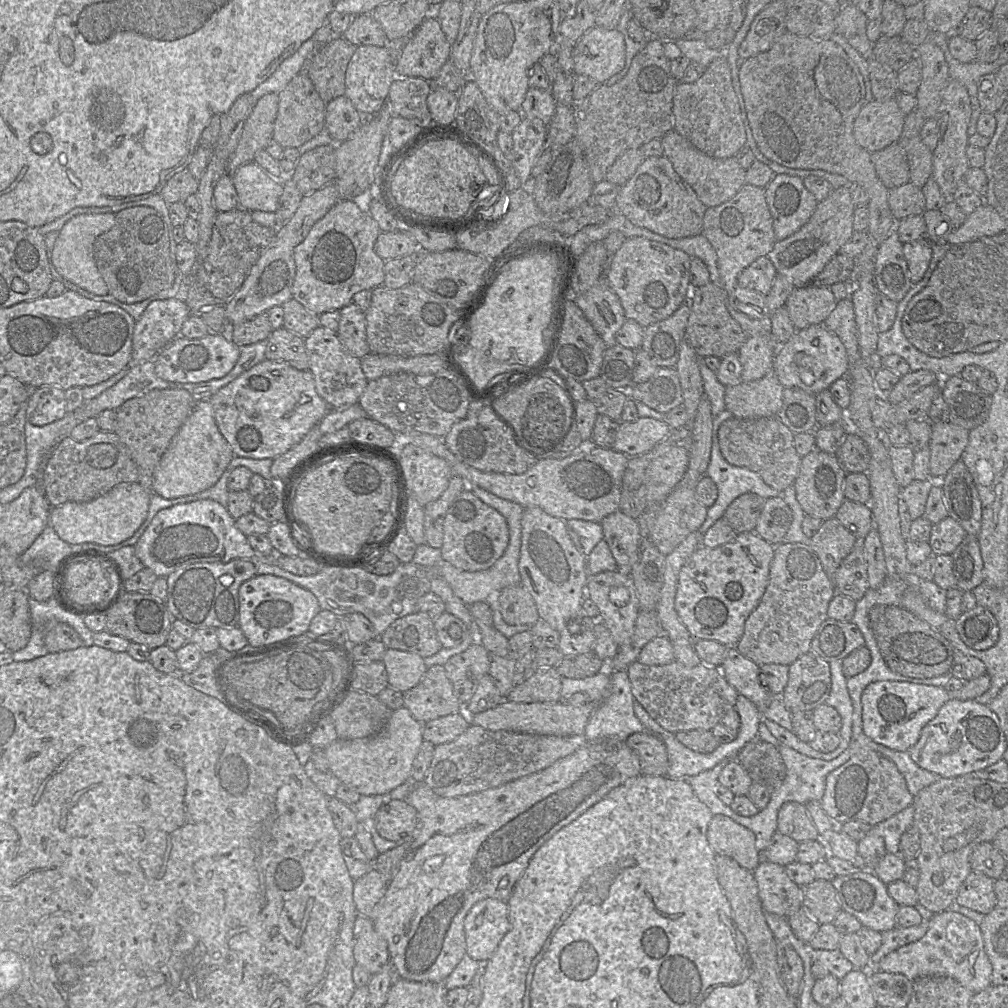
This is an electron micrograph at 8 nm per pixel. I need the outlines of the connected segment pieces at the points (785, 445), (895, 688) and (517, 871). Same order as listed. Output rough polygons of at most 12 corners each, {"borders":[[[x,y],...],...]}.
{"borders":[[[777,417],[731,418],[718,432],[728,463],[780,492],[802,457]],[[988,674],[962,689],[871,683],[861,698],[864,733],[909,752],[948,700],[975,700]],[[621,739],[451,798],[369,916],[395,977],[443,982],[464,920],[640,774]]]}

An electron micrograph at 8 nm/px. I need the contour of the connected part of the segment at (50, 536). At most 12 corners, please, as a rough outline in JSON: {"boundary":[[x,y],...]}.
{"boundary":[[47,525],[18,558],[51,571],[70,551]]}

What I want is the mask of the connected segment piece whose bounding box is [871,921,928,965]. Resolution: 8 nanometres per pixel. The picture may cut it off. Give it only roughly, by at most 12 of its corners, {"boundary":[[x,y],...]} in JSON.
{"boundary":[[928,921],[882,932],[882,944],[871,955],[876,965],[885,955],[920,940]]}

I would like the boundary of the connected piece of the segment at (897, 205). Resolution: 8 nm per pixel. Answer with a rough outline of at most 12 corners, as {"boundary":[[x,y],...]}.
{"boundary":[[911,182],[889,190],[896,222],[925,211],[922,189]]}

